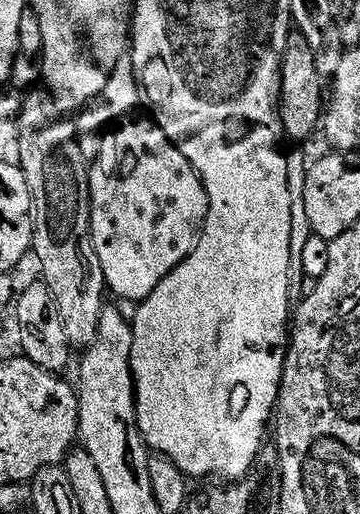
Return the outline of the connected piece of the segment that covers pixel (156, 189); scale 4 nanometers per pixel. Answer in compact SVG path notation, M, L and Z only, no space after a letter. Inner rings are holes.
M146 119L147 121L131 120L124 120L122 123L116 124L110 131L102 134L97 145L98 149L89 165L89 191L91 192L91 242L97 251L97 259L101 259L101 271L107 280L107 288L112 294L115 292L123 301L138 303L149 295L153 295L153 291L159 286L161 279L165 279L165 275L169 275L169 271L173 271L194 251L201 226L207 220L209 199L203 186L203 180L199 178L199 172L185 159L185 155L181 155L181 151L169 140L165 131L161 131L161 127L151 119Z

